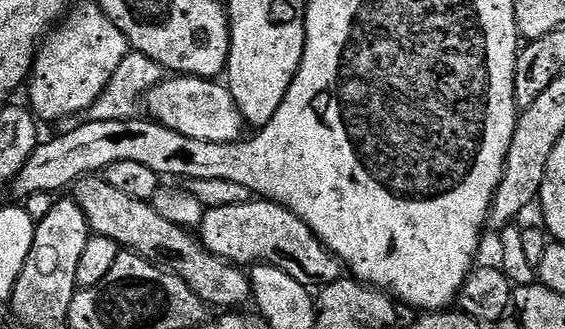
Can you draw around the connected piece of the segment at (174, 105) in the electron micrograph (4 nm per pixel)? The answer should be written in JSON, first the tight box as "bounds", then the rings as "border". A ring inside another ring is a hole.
{"bounds":[146,75,246,143],"border":[[[195,75],[165,78],[164,82],[151,87],[146,96],[147,114],[155,122],[171,131],[194,137],[206,143],[239,143],[246,124],[236,108],[234,97],[223,82],[197,79]]]}

